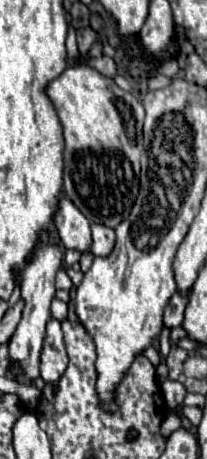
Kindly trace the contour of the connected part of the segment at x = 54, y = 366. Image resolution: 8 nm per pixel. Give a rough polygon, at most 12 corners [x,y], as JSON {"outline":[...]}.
{"outline":[[58,320],[46,326],[40,376],[56,388],[68,354]]}

